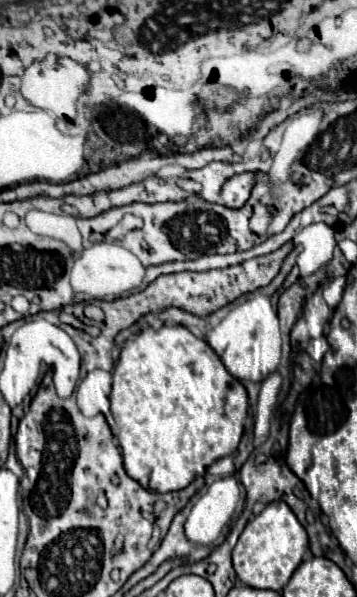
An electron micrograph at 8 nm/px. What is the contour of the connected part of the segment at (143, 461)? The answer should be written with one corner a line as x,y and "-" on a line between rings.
166,324
160,330
146,328
134,340
126,340
124,346
122,346
122,350
120,350
120,356
116,360
112,376
114,378
112,378
112,392
110,392
110,408
112,408
112,416
114,416
116,424
118,424
118,442
120,442
122,456
124,456
124,468
126,468
128,476
134,478
138,484
142,484
146,490
152,490
152,492
174,492
174,490
182,490
198,474
203,475
206,468
212,462
216,462
216,460
220,460
224,456
230,456
238,448
238,442
240,442
242,430
244,430
244,418
248,414
248,394
246,394
246,388
240,384
238,378
234,378
232,374
228,374
228,370
224,368
222,360
206,344
206,340
196,338
184,326
170,326
170,340
168,340
168,326

